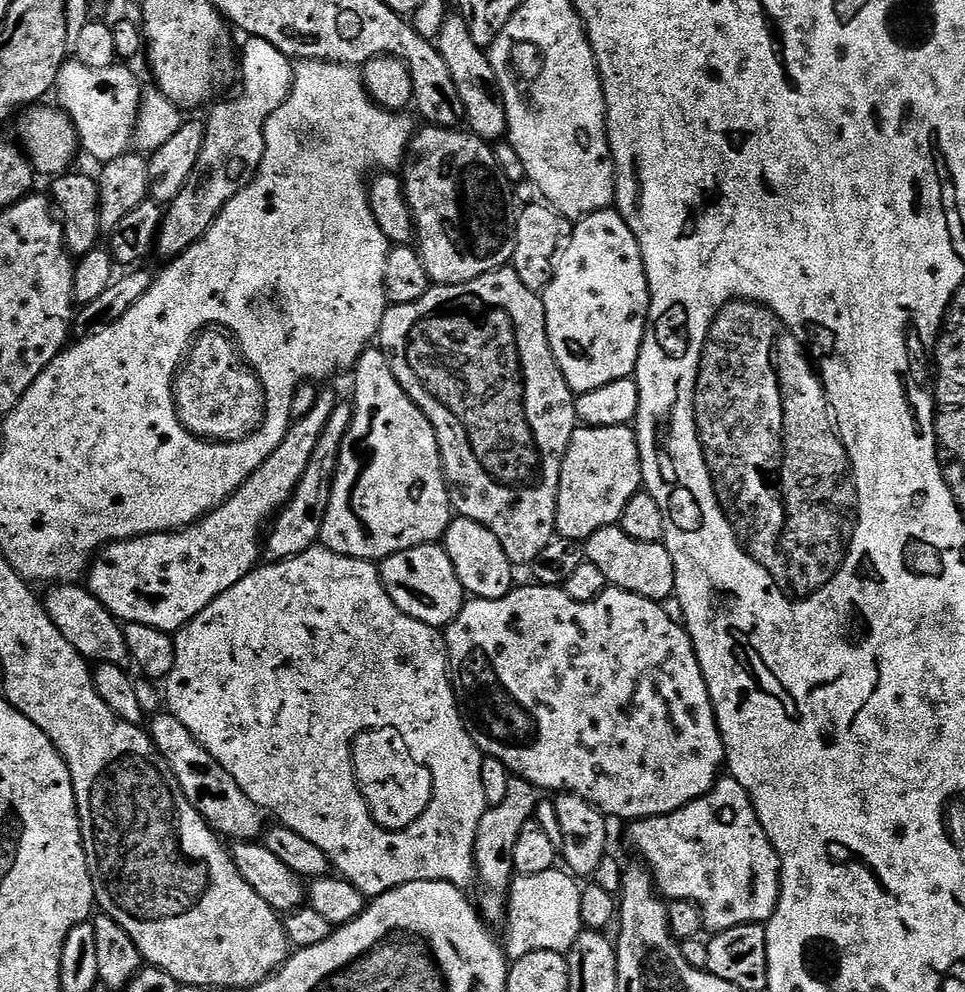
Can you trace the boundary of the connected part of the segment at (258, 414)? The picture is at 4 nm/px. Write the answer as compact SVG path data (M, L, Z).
M203 336L191 345L186 363L174 381L174 403L180 420L201 440L245 440L264 422L265 398L260 377L238 351L237 345L235 348L226 337Z

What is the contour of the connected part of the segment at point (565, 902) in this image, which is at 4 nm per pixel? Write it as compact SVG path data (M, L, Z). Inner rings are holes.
M564 870L529 876L517 875L515 879L512 893L508 896L508 904L506 900L508 932L512 935L513 946L516 947L515 955L521 957L538 950L550 950L561 954L571 952L573 942L584 928L581 885L576 885L577 881Z

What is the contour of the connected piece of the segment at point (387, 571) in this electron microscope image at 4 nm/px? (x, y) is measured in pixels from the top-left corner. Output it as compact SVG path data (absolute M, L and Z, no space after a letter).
M439 543L402 550L379 561L378 567L382 586L386 594L390 594L394 606L398 606L402 614L410 614L410 618L426 622L426 626L447 629L465 606L466 593L462 582L458 582L458 574L454 574L454 566Z

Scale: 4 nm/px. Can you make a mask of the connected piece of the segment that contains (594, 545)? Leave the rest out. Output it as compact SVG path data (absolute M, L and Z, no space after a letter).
M613 526L598 530L593 536L589 536L587 540L583 541L583 545L587 563L598 566L598 570L602 570L602 574L608 579L611 587L621 588L623 592L633 592L646 597L647 600L657 602L667 601L667 596L671 597L675 593L676 571L674 570L674 558L668 553L663 543L638 542L634 538L630 538L630 534L623 532L620 527Z

